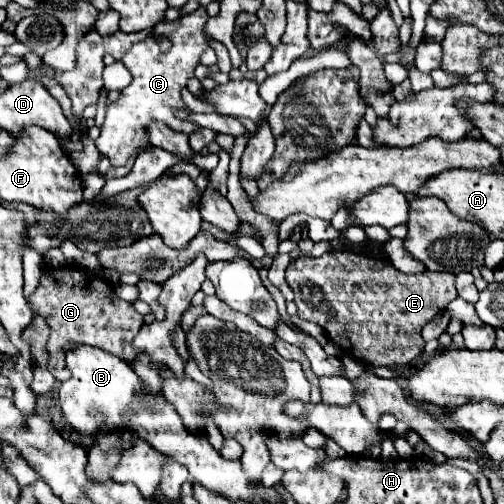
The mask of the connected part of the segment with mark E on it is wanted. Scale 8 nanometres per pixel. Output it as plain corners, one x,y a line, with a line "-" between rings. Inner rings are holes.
345,249
327,251
321,257
295,257
287,267
287,283
295,291
295,305
299,319
317,323
323,327
333,343
337,343
343,355
351,355
367,365
397,367
407,365
423,355
425,341
421,337
423,325
447,309
447,305
457,297
455,275
453,273
431,273
423,271
417,275
399,273
389,261
375,259
367,253

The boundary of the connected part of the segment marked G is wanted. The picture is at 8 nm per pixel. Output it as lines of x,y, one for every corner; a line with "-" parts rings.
63,265
63,267
45,267
39,279
37,289
29,297
29,305
35,317
45,319
49,325
49,339
45,351
49,353
47,369
57,381
67,381
71,371
63,361
63,349
67,345
91,345
103,349
119,359
131,363
139,355
139,349
131,345
135,333
143,327
143,315
139,315
129,301
123,301
113,291
113,285
95,273
87,273
83,267

